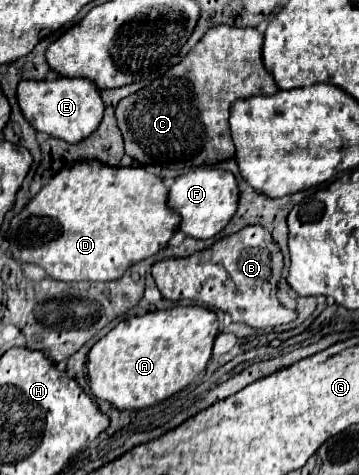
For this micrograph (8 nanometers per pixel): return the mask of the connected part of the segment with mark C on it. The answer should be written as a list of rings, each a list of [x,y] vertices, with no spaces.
[[[220,24],[210,28],[188,56],[150,86],[124,98],[116,108],[126,154],[158,174],[162,168],[186,170],[234,158],[228,114],[236,100],[270,96],[278,86],[262,62],[264,34],[256,28]]]

